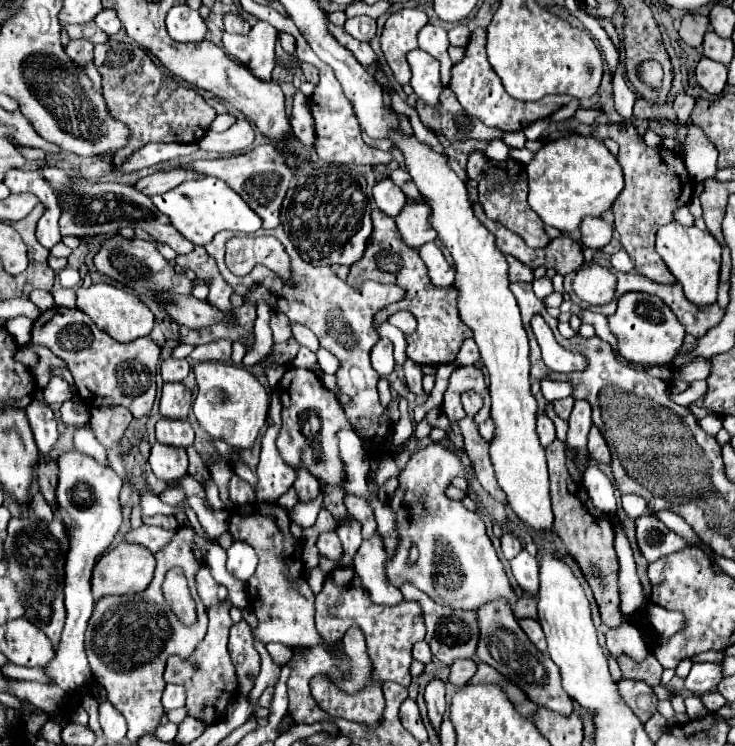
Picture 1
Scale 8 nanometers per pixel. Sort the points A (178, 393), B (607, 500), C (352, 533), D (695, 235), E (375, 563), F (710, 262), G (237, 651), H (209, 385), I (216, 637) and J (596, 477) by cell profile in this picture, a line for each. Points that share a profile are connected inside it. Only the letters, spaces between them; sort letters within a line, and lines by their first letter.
A
B J
C
D F
E
G
H
I

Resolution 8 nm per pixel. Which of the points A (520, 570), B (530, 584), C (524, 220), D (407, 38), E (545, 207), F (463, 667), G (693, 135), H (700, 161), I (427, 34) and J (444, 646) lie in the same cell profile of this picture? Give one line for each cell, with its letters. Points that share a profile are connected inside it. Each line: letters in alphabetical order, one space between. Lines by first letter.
A B
C
D
E
F
G H
I
J

